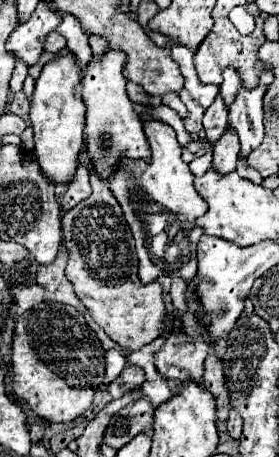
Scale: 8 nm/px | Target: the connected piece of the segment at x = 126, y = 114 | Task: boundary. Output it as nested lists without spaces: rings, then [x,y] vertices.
[[[107,49],[107,53],[103,57],[93,55],[91,61],[83,67],[81,87],[83,87],[83,101],[87,107],[87,113],[85,113],[85,155],[89,161],[89,171],[105,181],[113,177],[113,173],[125,163],[125,159],[133,159],[133,161],[145,159],[147,163],[151,161],[151,149],[149,149],[147,137],[143,133],[143,121],[139,117],[139,113],[133,109],[133,101],[127,95],[127,77],[123,75],[125,63],[127,63],[127,55],[123,51]]]

